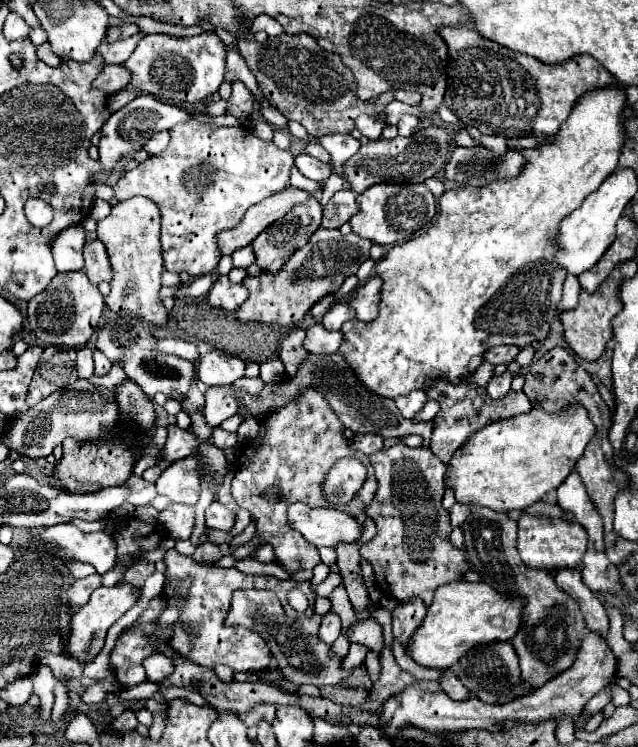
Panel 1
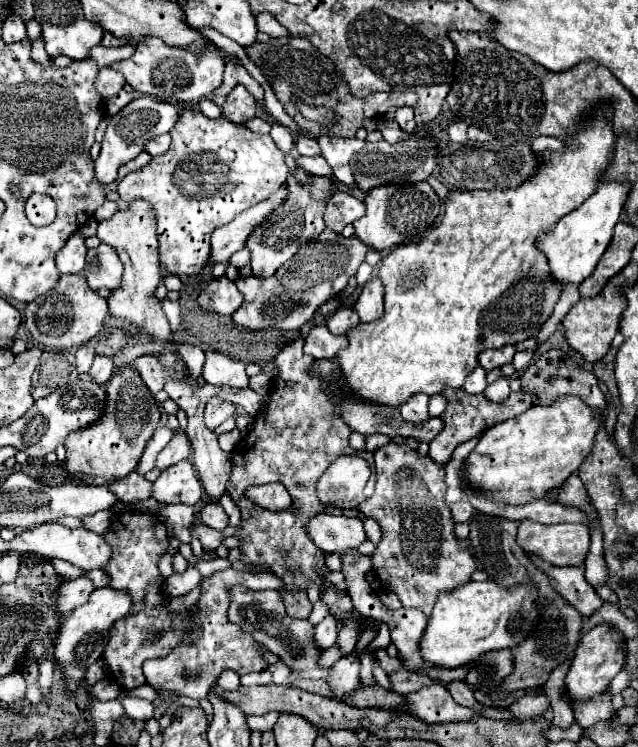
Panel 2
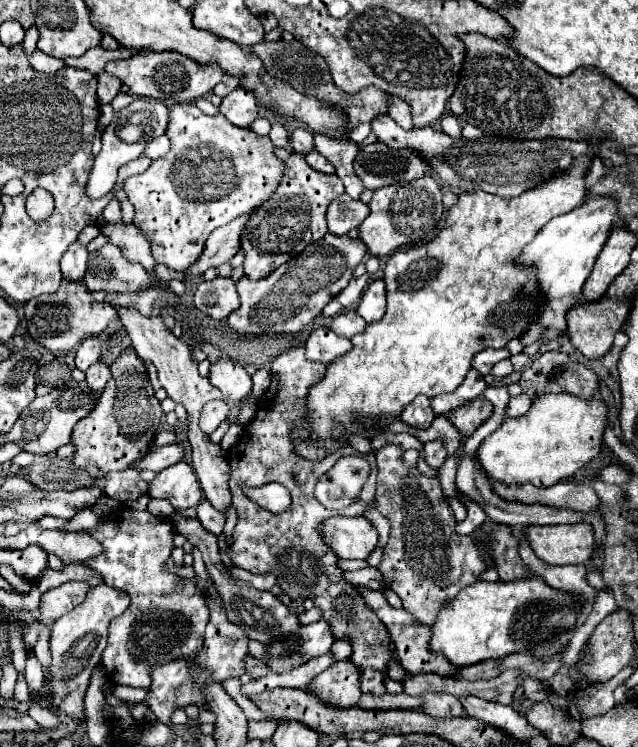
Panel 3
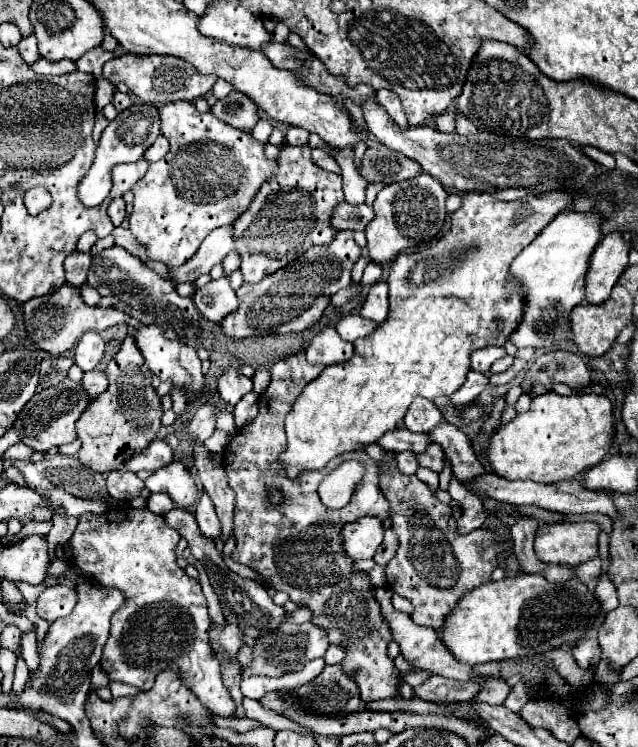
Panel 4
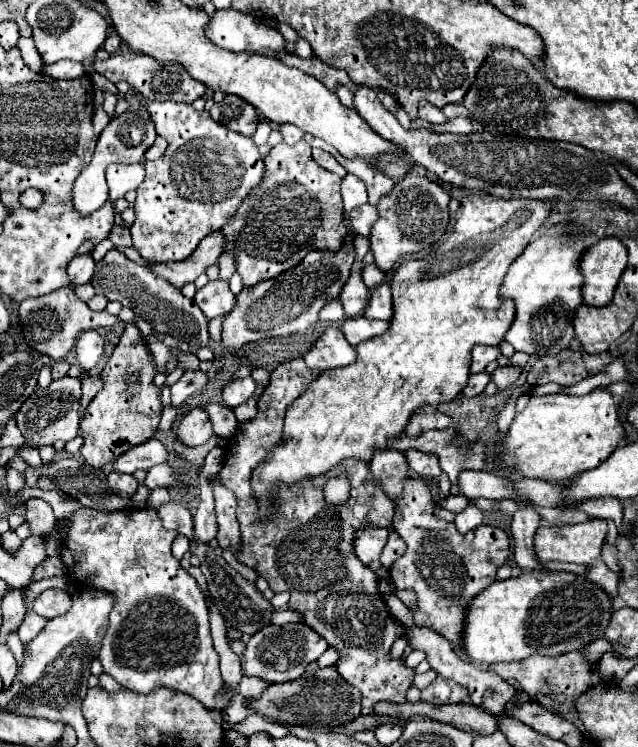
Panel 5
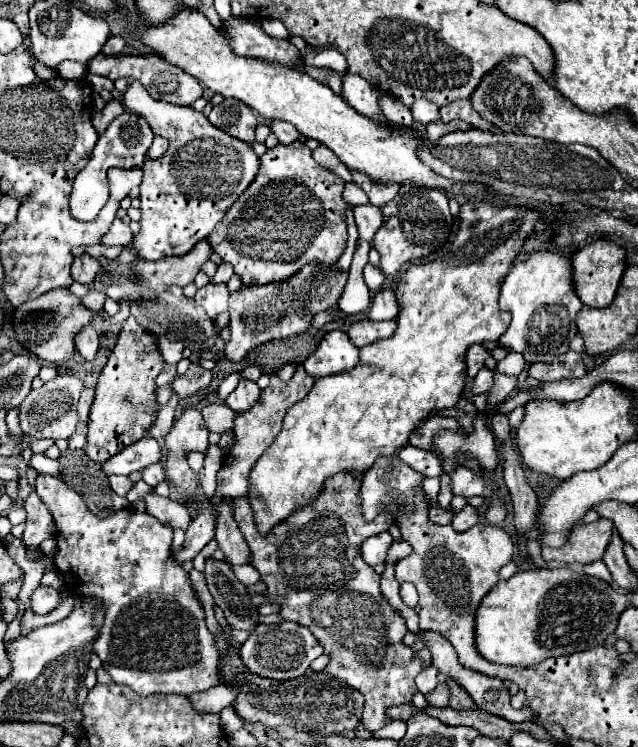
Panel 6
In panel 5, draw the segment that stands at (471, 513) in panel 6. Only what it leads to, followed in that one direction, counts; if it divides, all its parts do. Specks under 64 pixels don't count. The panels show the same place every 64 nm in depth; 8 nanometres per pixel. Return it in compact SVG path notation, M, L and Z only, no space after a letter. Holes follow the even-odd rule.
M468 504L460 514L456 514L454 524L456 524L458 532L470 532L472 528L482 524L482 512L474 504Z

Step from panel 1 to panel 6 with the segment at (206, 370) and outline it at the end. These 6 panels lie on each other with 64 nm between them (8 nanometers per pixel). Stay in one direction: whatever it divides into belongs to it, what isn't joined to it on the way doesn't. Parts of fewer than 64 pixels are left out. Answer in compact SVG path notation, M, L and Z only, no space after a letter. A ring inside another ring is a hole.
M240 380L236 390L226 398L226 406L230 406L234 412L246 412L254 404L260 402L260 388L256 382L250 380Z

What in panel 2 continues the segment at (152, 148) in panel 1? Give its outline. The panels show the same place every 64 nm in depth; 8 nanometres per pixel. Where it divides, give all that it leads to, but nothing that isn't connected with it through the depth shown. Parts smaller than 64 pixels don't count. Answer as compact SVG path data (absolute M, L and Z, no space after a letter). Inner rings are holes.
M164 134L164 136L152 138L152 140L146 144L144 150L146 150L150 156L160 156L160 154L164 154L168 148L170 148L170 134Z

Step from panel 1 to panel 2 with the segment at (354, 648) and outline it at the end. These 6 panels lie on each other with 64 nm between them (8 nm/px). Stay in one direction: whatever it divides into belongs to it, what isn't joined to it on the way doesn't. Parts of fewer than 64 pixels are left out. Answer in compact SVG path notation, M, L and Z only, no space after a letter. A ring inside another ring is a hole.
M381 623L379 629L378 636L374 639L372 644L370 644L370 648L368 648L370 652L374 652L374 650L377 650L378 648L386 648L391 643L390 630L388 626ZM356 652L342 656L328 672L326 684L332 688L332 696L336 700L342 700L346 696L352 696L358 686L360 686L360 676L358 676L358 656Z

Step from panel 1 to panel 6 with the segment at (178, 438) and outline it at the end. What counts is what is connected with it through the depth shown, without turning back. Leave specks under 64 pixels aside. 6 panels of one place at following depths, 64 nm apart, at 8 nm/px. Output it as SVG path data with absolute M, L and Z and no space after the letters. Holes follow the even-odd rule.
M144 436L138 442L134 442L128 448L124 448L122 452L114 454L112 458L108 458L106 462L102 462L100 470L106 476L112 476L112 474L124 474L124 476L128 476L132 472L138 472L138 470L158 462L160 456L162 456L160 444L154 438Z

